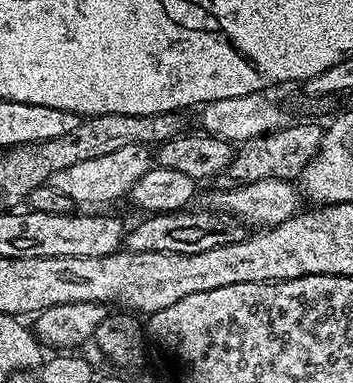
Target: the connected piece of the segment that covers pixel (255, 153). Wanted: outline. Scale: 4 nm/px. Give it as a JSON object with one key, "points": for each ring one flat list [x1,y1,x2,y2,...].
{"points":[[289,123,285,129,267,133,243,142,233,152,232,161,226,170,233,186,258,183,262,179,289,179,299,178,300,172,307,167,310,159,320,149,320,140,324,138,324,129,316,125,296,125]]}

